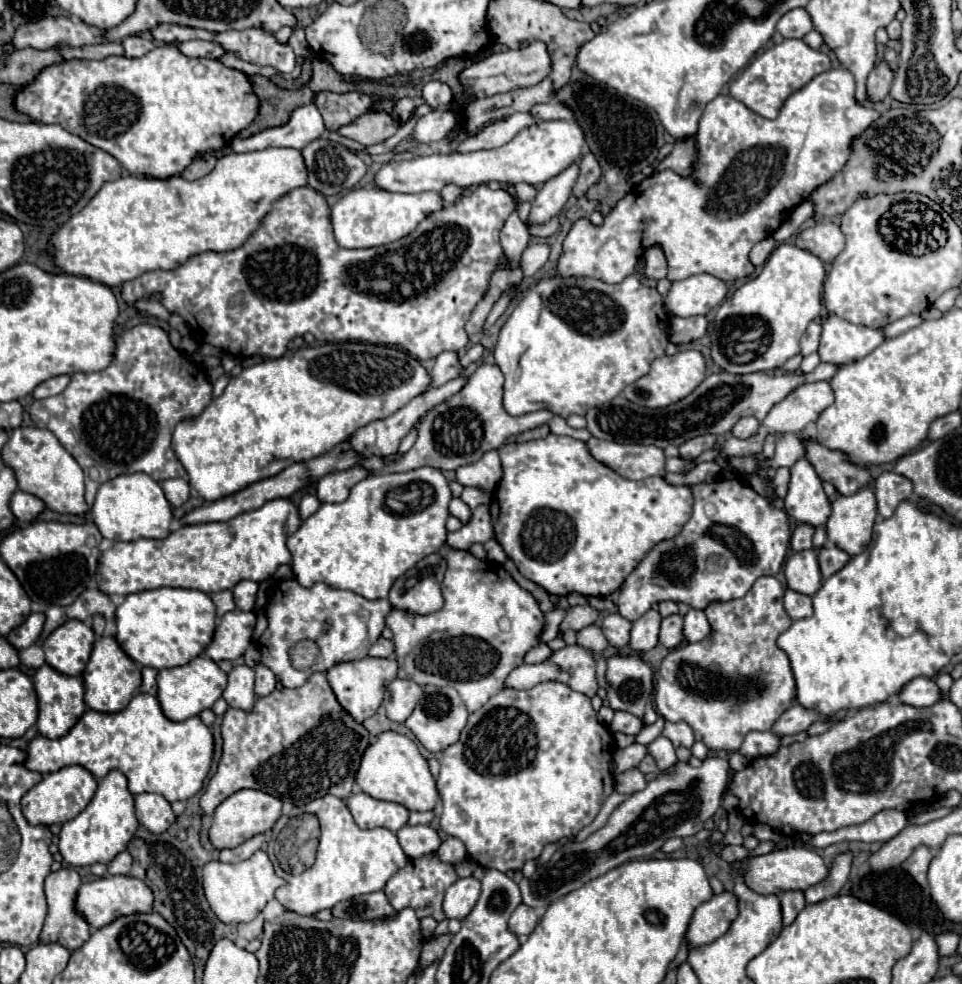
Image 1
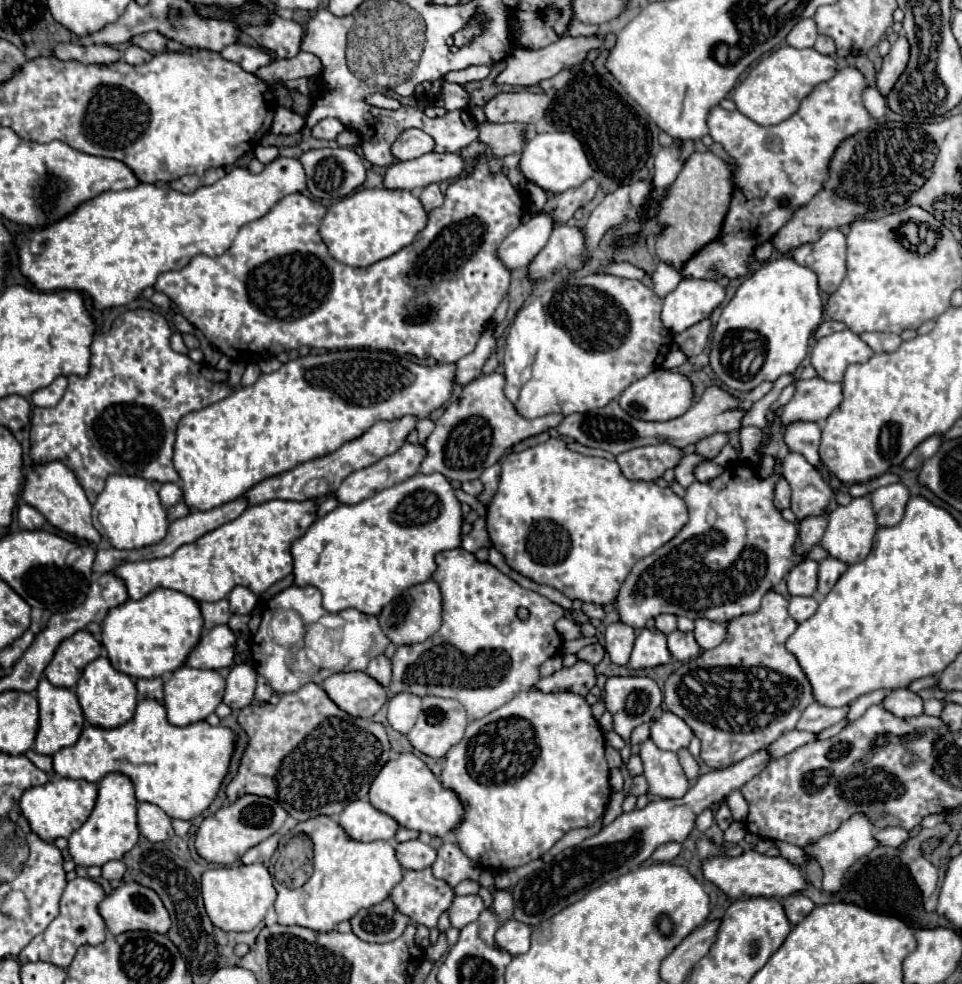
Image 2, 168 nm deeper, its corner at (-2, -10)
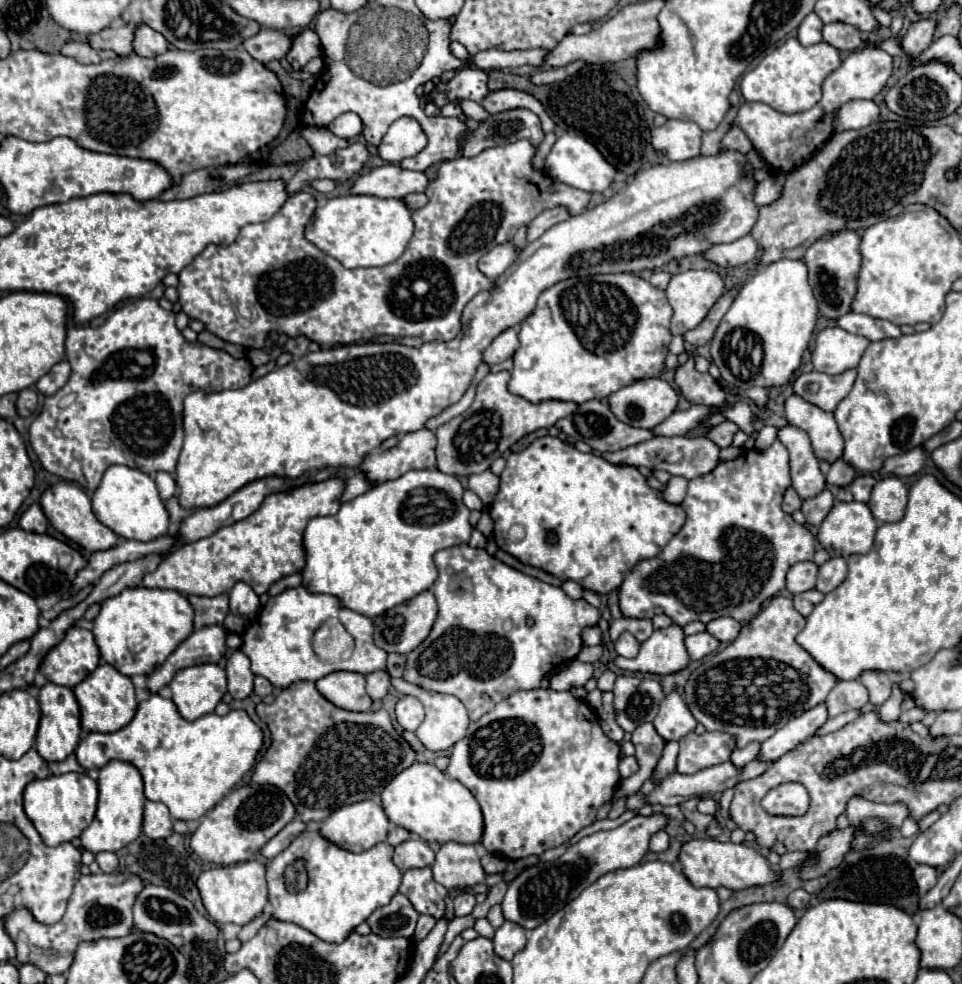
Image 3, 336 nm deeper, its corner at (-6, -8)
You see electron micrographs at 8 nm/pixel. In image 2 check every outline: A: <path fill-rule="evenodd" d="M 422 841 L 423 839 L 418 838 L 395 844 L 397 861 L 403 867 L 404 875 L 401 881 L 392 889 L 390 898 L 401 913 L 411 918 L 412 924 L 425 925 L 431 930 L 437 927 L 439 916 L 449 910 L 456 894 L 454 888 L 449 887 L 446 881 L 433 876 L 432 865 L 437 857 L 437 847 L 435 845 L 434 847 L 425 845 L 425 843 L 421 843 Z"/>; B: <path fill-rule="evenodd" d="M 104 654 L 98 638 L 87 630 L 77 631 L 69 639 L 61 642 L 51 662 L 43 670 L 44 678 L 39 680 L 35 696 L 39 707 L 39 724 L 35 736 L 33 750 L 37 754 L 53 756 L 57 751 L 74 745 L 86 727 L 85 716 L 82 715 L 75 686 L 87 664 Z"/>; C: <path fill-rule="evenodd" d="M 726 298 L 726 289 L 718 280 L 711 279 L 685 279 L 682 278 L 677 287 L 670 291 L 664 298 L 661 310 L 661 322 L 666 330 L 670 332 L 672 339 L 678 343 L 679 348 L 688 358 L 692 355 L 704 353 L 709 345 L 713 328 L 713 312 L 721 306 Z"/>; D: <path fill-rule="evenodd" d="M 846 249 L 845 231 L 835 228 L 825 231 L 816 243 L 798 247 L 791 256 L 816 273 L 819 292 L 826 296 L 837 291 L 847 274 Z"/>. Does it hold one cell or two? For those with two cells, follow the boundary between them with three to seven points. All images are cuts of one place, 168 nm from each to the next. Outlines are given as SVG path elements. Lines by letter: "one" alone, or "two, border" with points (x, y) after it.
A: two, border (431, 868), (417, 869), (404, 870)
B: two, border (44, 678), (57, 686), (73, 690)
C: two, border (710, 319), (703, 318), (672, 337)
D: one

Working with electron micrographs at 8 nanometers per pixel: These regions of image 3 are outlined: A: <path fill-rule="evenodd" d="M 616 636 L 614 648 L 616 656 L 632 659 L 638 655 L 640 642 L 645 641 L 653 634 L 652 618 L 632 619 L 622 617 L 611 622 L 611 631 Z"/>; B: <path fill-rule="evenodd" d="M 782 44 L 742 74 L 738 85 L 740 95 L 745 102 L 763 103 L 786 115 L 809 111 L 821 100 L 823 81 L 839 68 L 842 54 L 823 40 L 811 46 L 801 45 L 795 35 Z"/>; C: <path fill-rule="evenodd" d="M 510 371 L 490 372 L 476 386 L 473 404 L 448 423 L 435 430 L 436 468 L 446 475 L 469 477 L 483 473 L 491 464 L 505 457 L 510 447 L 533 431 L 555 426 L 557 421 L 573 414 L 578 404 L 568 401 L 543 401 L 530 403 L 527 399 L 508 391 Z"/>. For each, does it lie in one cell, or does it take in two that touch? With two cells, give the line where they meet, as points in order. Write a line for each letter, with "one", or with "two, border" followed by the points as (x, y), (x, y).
A: two, border (615, 635), (626, 630), (639, 642)
B: one
C: one

